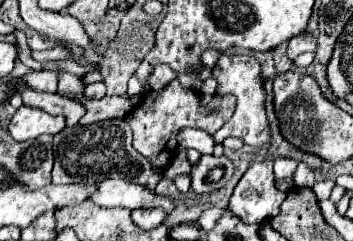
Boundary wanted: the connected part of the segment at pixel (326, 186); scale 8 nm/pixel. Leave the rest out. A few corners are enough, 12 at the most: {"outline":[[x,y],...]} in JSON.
{"outline":[[333,180],[316,181],[312,187],[319,201],[329,199]]}

